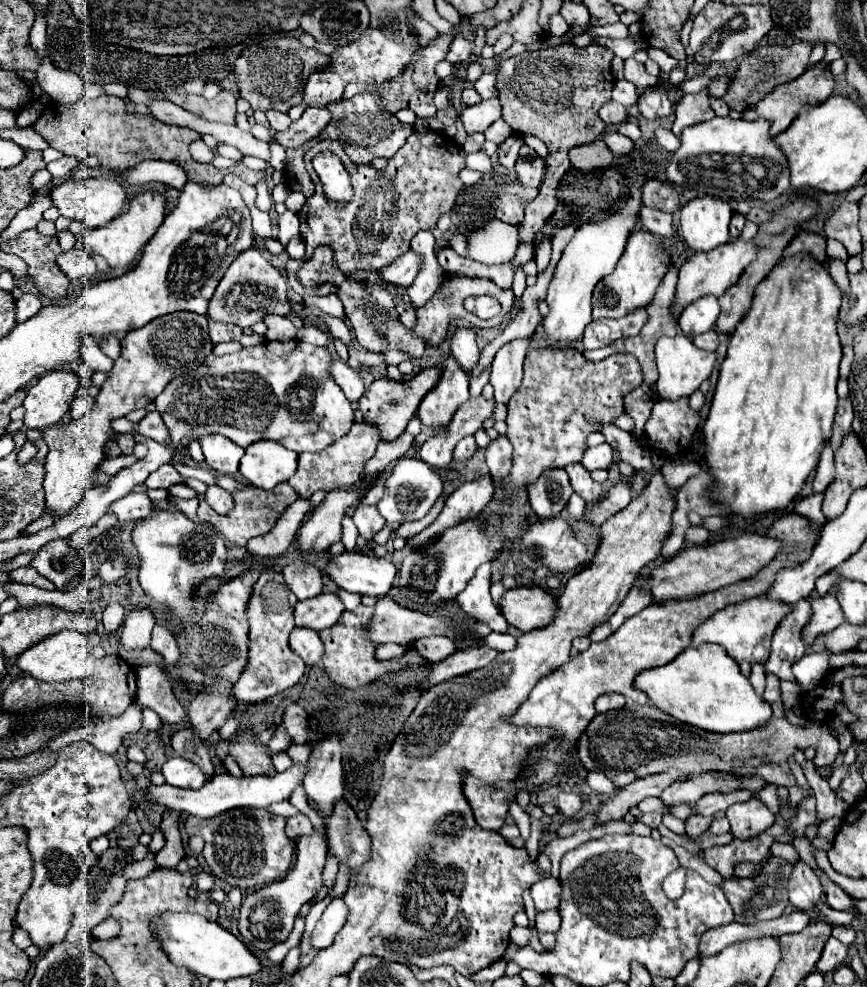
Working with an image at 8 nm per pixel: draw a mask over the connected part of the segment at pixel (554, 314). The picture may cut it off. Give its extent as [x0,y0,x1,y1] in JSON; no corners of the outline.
[542,187,642,347]

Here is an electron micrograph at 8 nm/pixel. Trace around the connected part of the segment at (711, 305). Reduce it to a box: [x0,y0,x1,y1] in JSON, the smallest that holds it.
[678,295,720,337]

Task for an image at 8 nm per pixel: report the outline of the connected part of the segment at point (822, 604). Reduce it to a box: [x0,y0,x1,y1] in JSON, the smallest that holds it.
[802,587,844,651]

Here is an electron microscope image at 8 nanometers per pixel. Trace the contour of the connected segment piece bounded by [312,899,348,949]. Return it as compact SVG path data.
M334 899L316 923L316 929L312 933L312 945L316 949L328 947L334 941L340 927L344 927L346 917L348 917L348 907L344 907L342 899Z

